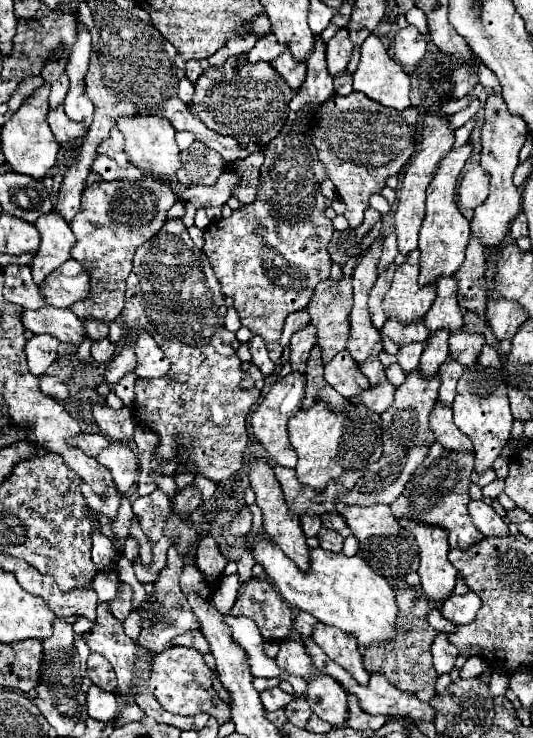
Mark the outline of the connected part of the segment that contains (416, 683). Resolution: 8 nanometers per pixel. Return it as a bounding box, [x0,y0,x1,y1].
[363,587,439,701]

